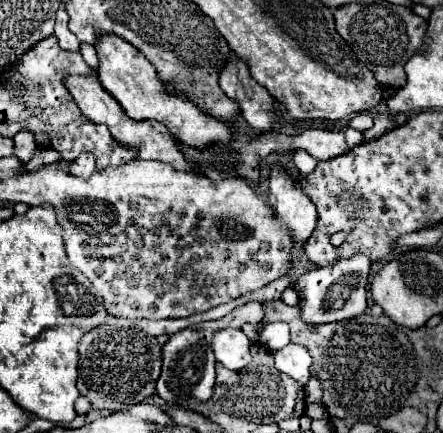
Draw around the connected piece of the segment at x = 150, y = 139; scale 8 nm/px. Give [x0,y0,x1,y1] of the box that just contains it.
[64,74,192,170]

